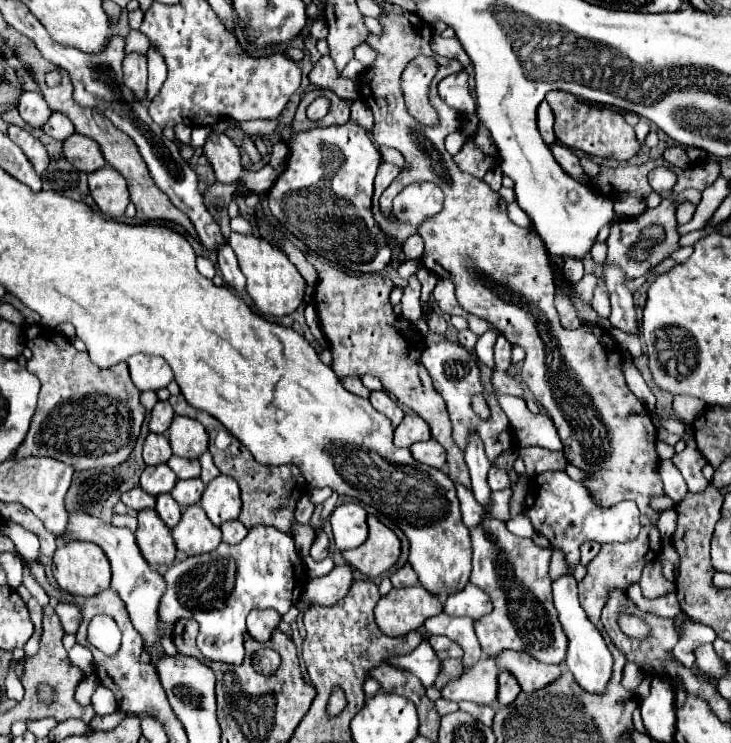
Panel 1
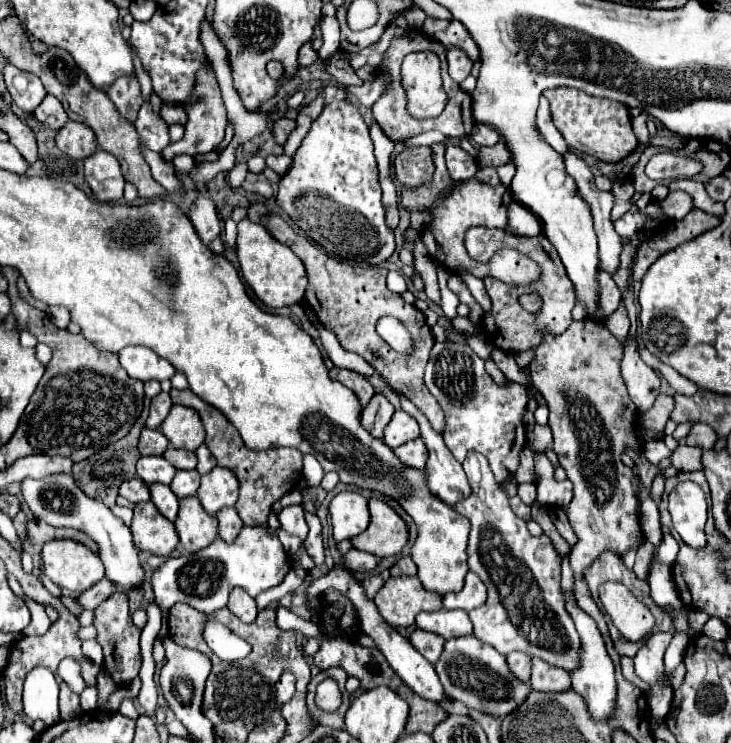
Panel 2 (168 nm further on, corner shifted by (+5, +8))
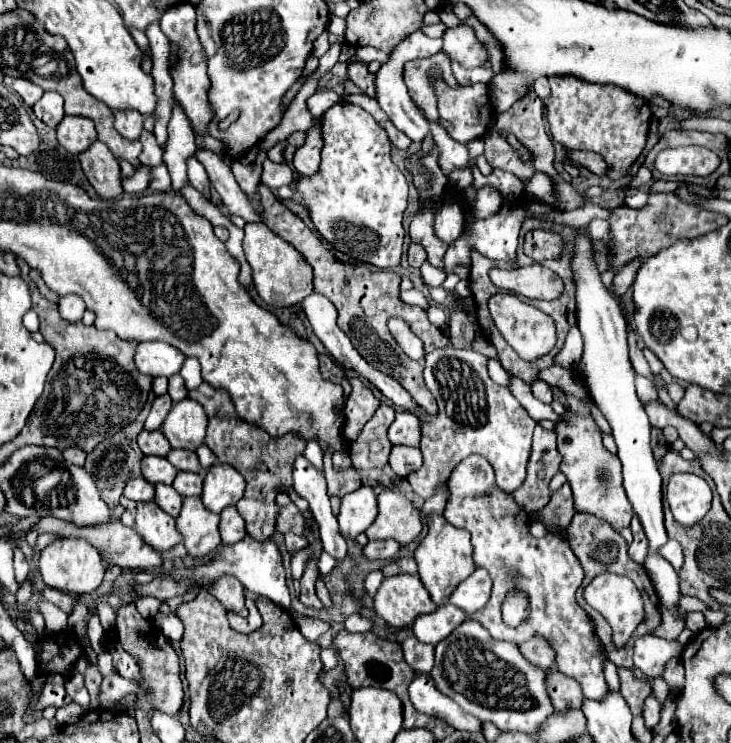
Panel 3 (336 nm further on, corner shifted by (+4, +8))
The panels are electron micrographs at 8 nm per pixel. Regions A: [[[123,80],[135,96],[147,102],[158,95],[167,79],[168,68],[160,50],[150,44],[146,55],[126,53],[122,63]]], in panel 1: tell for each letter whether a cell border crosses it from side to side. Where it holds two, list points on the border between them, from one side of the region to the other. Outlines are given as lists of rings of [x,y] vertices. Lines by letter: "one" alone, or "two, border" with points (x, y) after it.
A: two, border (146, 55), (147, 90), (145, 92), (145, 99)

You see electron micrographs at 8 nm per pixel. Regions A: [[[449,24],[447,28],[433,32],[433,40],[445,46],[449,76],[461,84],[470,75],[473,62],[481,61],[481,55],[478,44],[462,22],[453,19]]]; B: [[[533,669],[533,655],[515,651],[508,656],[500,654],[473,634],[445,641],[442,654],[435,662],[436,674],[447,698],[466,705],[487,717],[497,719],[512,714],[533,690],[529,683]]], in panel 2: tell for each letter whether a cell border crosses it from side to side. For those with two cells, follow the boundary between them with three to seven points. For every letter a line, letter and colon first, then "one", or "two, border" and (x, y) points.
A: two, border (445, 47), (447, 45), (460, 46), (473, 61)
B: two, border (508, 656), (508, 666), (512, 672), (523, 681), (528, 681)

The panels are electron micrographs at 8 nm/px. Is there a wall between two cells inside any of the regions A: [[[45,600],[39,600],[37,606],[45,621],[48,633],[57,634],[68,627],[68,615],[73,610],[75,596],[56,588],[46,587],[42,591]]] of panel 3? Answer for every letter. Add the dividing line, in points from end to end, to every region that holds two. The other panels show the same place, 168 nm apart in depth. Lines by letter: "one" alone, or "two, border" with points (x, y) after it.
A: two, border (44, 600), (54, 603), (68, 614)

